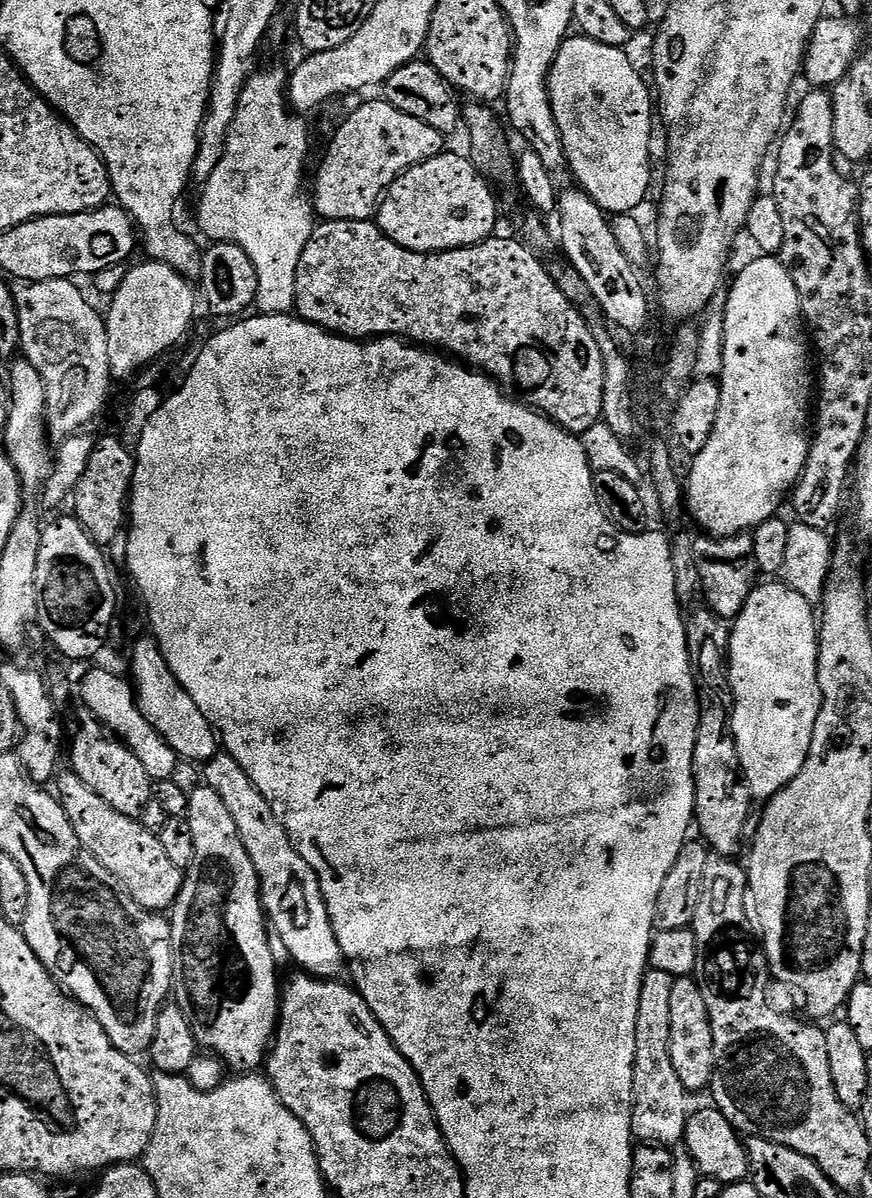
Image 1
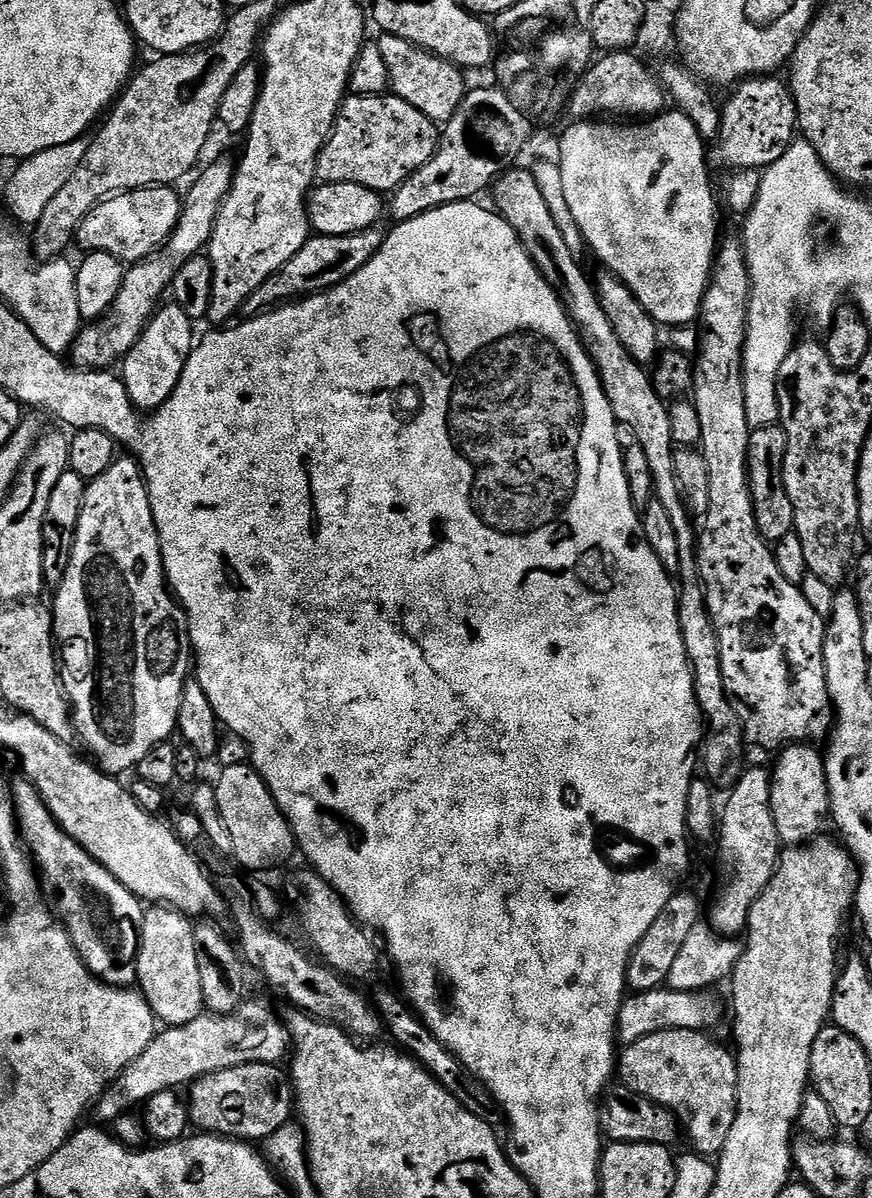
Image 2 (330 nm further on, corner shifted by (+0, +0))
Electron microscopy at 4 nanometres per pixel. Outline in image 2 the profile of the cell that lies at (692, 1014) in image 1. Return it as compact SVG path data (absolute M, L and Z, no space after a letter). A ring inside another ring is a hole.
M662 1030L658 1034L650 1034L638 1042L627 1045L618 1056L618 1080L634 1094L645 1096L668 1108L675 1114L677 1121L686 1133L691 1151L712 1158L726 1146L726 1138L730 1135L730 1126L734 1126L736 1117L736 1087L738 1086L738 1070L736 1057L728 1052L716 1040L711 1040L707 1031L694 1030Z

